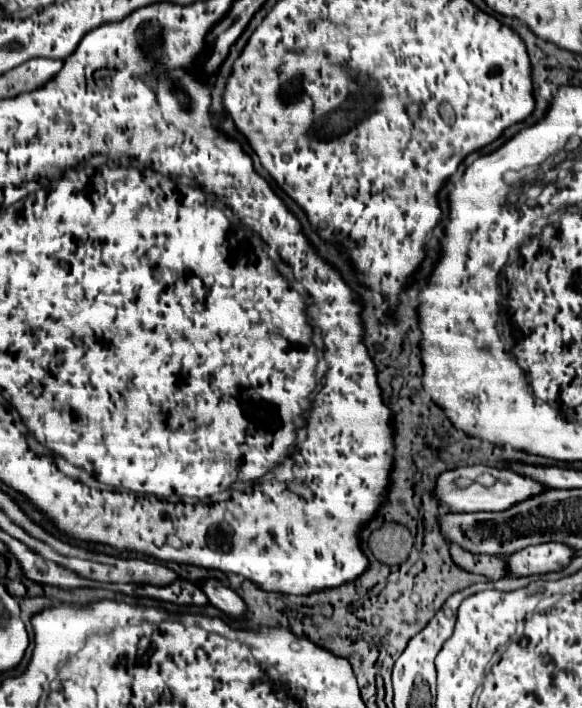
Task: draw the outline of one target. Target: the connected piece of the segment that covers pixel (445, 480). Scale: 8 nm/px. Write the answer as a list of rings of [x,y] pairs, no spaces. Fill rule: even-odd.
[[[479,464],[479,466],[463,466],[455,470],[445,470],[443,474],[437,476],[433,494],[439,504],[449,508],[449,512],[479,512],[479,510],[491,512],[491,510],[507,510],[515,502],[521,502],[523,498],[529,498],[531,494],[541,494],[543,490],[545,490],[543,484],[529,480],[525,476],[519,476],[513,470],[497,470],[491,466]],[[485,472],[493,476],[493,482],[487,486],[479,482],[479,476]]]

